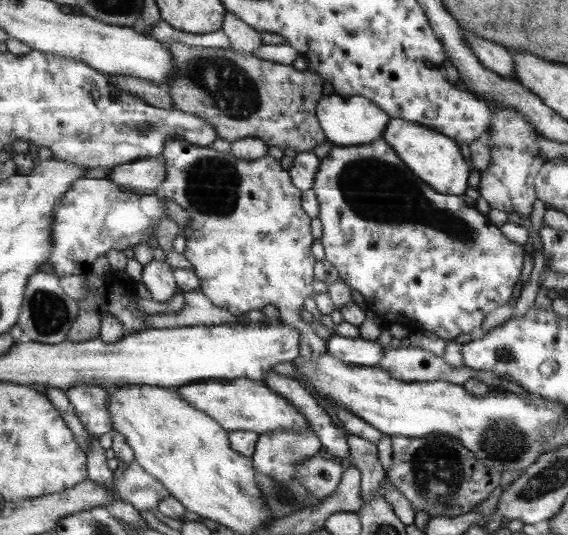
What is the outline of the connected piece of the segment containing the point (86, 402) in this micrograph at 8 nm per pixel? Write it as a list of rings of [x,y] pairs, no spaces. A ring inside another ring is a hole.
[[[82,384],[68,396],[84,428],[100,437],[113,432],[113,415],[110,414],[110,390],[98,384]]]

